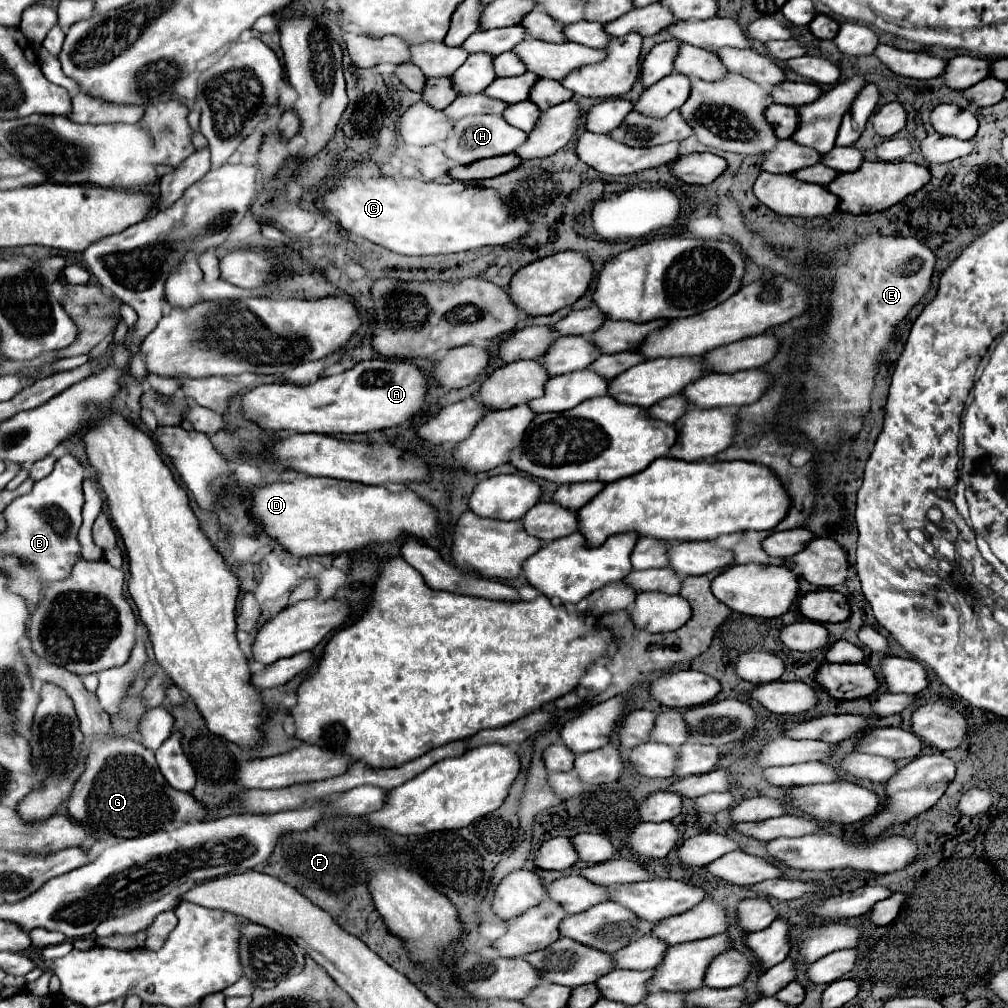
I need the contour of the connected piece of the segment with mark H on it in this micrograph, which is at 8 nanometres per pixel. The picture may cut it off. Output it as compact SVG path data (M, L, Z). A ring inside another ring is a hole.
M471 115L455 121L453 133L445 141L445 155L451 159L455 165L469 165L475 159L485 159L485 157L495 157L507 155L514 152L521 143L527 141L527 133L521 129L509 125L503 115Z

